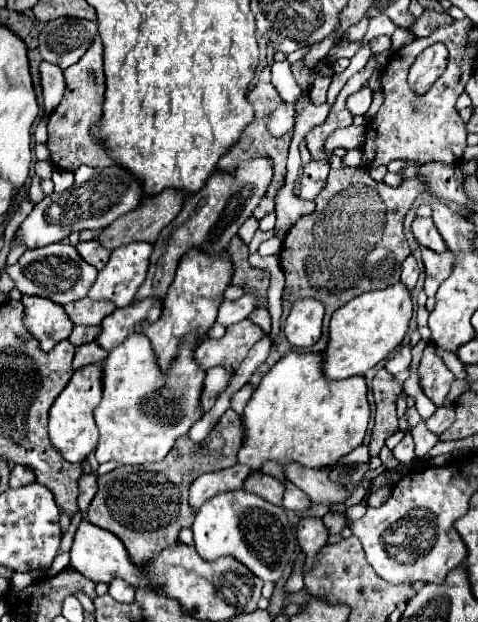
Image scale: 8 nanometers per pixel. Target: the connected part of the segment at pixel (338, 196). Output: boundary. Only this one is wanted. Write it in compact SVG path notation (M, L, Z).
M374 55L362 71L352 75L344 89L338 93L336 103L330 109L328 119L314 127L306 135L312 159L330 161L330 174L326 185L316 197L316 209L302 217L286 235L280 251L280 267L284 271L284 299L290 303L294 297L316 297L326 305L324 333L322 339L312 347L314 351L326 347L328 321L330 315L366 291L386 289L400 281L402 261L410 255L410 247L404 237L404 217L410 211L414 199L424 193L424 183L420 179L404 181L400 187L388 187L374 181L364 169L345 166L342 158L324 153L326 137L340 127L352 125L352 115L346 109L346 97L364 87L364 83L374 75L376 61Z

